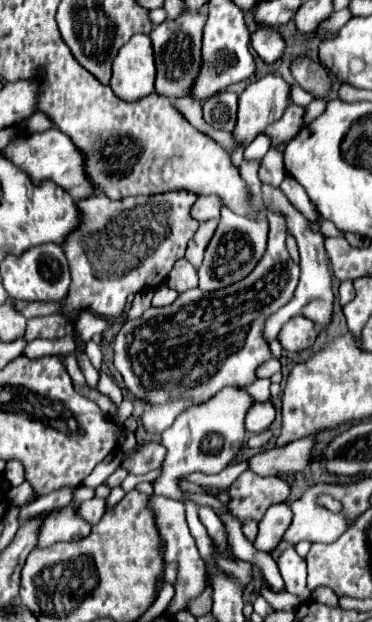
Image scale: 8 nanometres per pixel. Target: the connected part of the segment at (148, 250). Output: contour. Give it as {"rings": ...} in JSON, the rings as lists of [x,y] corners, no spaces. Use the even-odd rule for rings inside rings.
{"rings":[[[164,192],[156,196],[132,196],[124,200],[108,200],[106,196],[88,196],[76,202],[80,210],[80,228],[74,228],[64,240],[72,282],[66,298],[60,302],[16,302],[26,318],[48,314],[74,314],[92,310],[104,320],[124,316],[128,294],[158,288],[170,274],[176,260],[184,258],[186,244],[194,236],[198,222],[190,214],[196,192]],[[102,232],[102,246],[96,244],[94,234]],[[102,250],[102,254],[98,254]]]}

